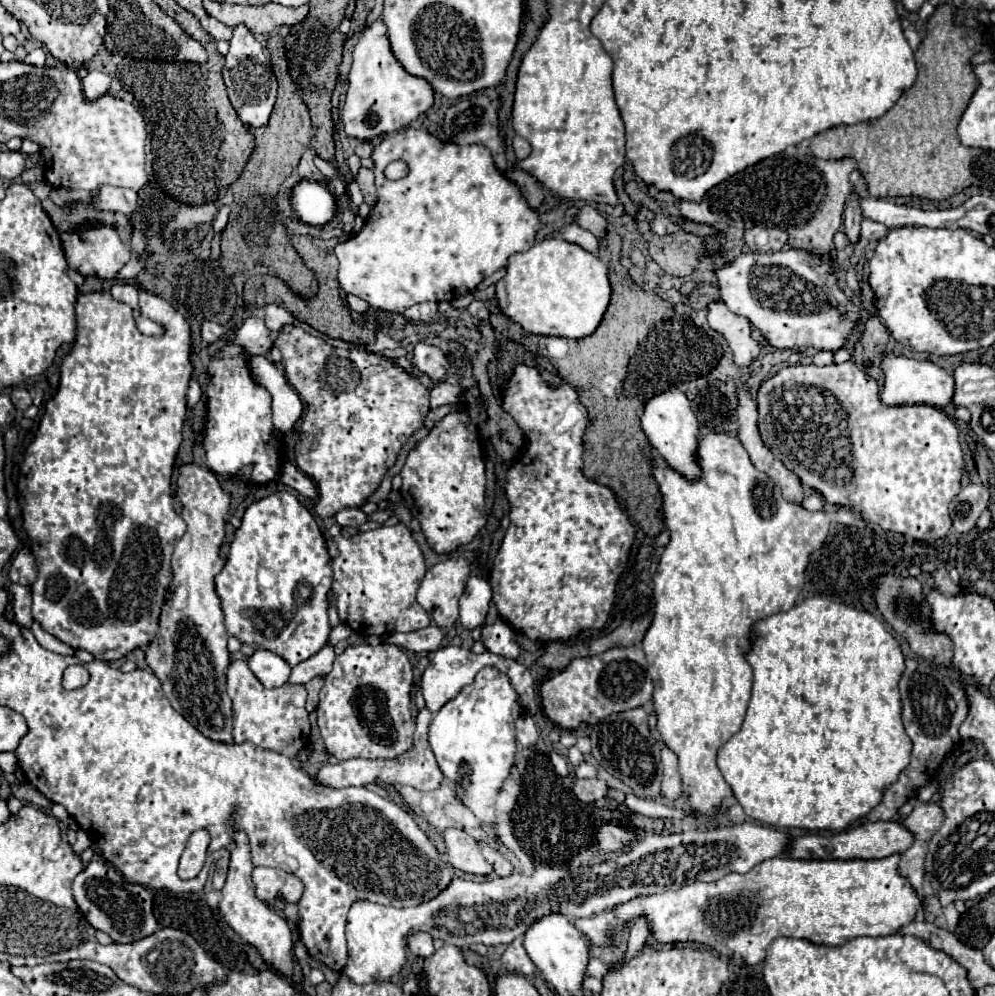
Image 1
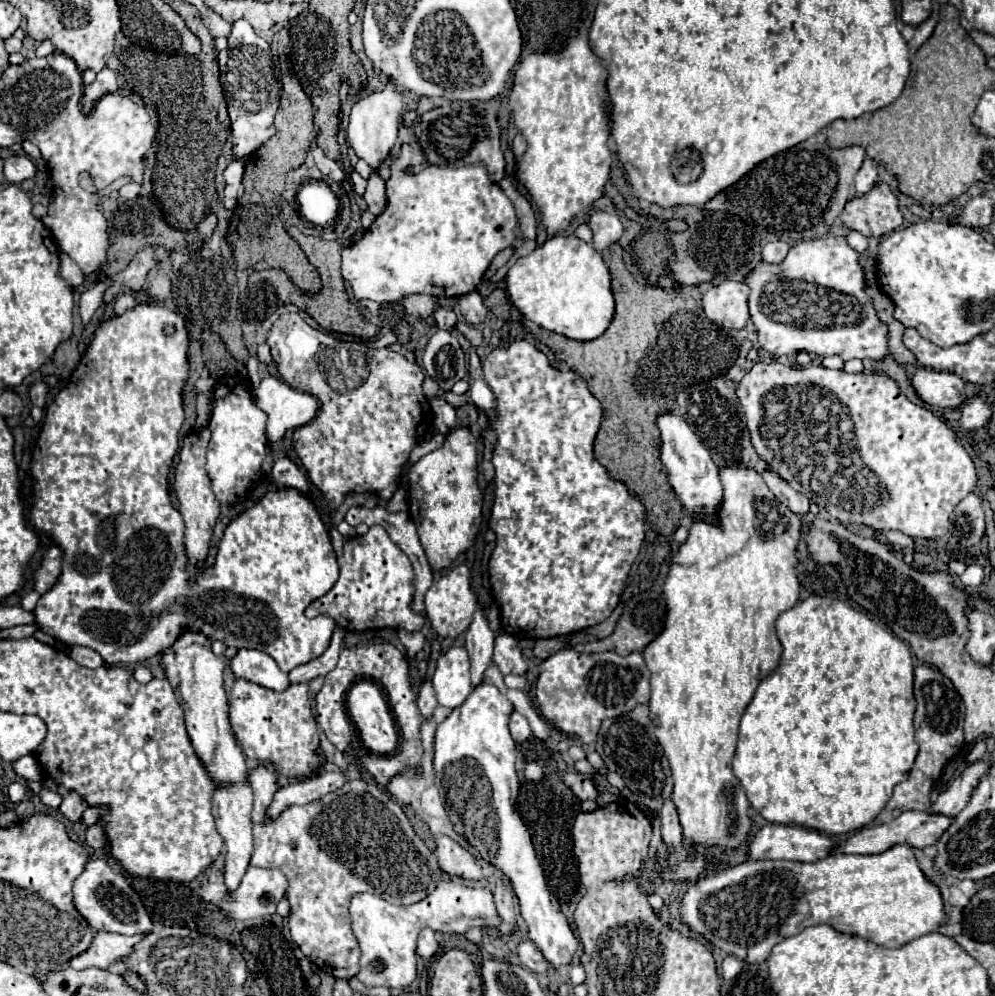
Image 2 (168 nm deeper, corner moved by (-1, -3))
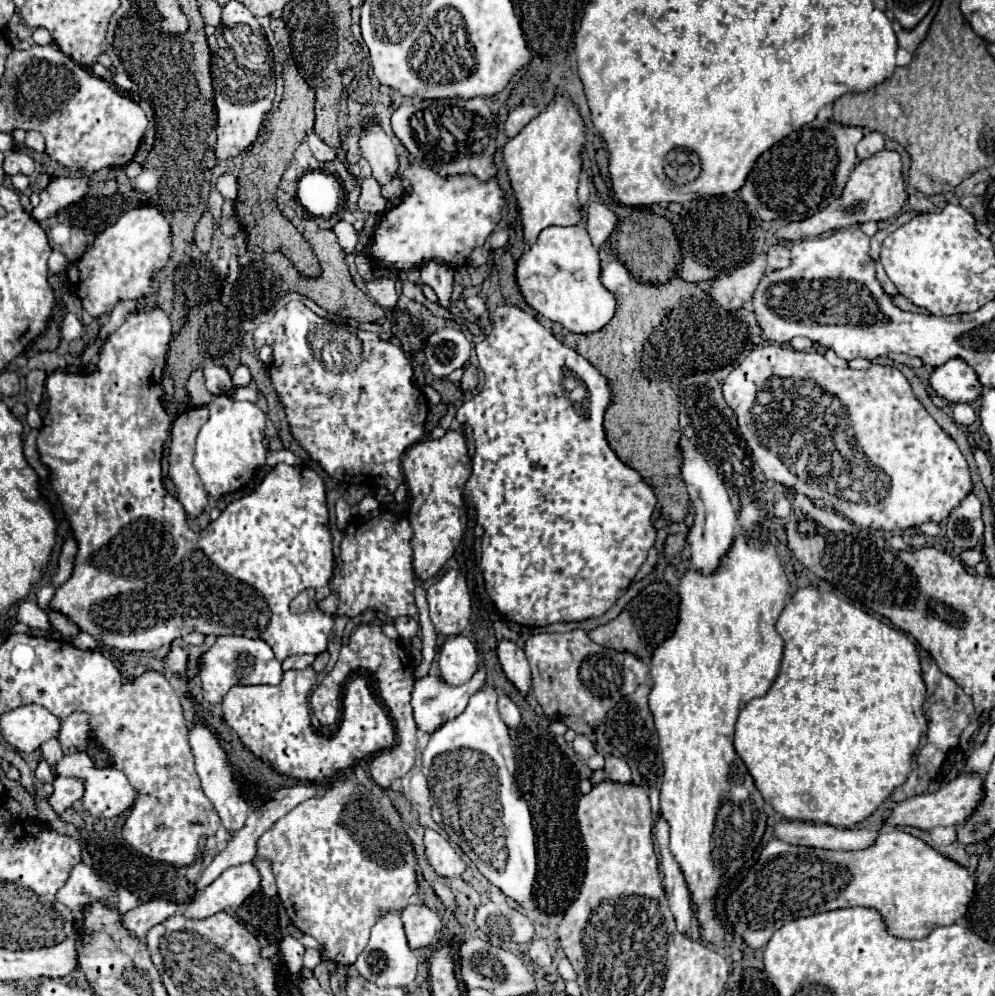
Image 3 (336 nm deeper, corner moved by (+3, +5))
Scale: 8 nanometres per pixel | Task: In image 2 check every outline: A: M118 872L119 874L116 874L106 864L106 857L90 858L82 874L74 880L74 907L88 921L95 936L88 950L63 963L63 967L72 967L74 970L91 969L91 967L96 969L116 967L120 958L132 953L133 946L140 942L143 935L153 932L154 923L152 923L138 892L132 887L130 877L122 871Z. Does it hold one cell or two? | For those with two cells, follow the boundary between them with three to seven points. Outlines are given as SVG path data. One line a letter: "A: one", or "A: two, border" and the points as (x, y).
A: two, border (94, 932), (107, 930), (123, 935), (135, 933), (142, 935)

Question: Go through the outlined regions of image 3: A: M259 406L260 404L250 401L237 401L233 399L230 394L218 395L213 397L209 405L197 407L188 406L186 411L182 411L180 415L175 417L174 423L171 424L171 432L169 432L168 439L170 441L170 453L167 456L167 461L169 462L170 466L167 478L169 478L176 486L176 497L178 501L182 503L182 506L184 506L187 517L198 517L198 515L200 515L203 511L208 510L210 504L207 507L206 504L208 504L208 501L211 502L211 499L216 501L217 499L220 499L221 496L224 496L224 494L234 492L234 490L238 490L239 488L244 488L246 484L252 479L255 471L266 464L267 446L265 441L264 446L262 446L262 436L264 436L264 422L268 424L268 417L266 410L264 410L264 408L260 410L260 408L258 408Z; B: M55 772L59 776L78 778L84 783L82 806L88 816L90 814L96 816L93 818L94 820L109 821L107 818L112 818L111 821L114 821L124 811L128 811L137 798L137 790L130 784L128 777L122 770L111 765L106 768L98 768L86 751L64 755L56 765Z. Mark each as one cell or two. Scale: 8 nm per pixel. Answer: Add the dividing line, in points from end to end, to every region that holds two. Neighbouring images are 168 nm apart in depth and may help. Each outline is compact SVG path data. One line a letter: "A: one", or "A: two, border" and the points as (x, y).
A: two, border (209, 405), (208, 417), (199, 428), (195, 438), (192, 461), (201, 484), (210, 499)
B: one

